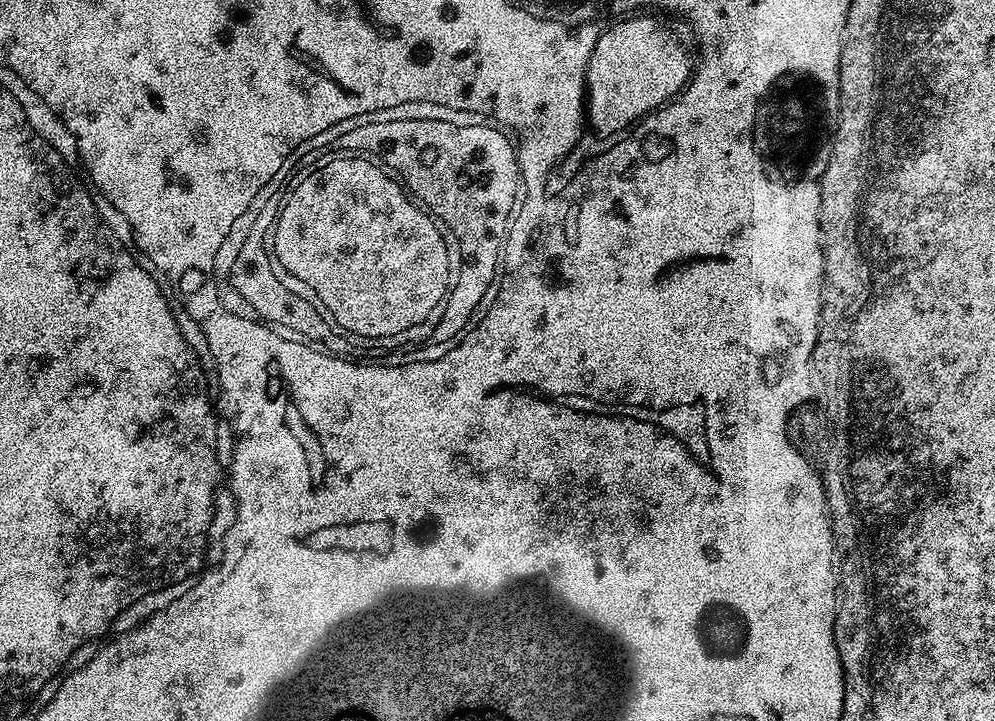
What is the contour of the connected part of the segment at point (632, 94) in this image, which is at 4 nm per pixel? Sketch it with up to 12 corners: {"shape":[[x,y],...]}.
{"shape":[[652,20],[612,28],[588,68],[600,132],[657,108],[688,52]]}

